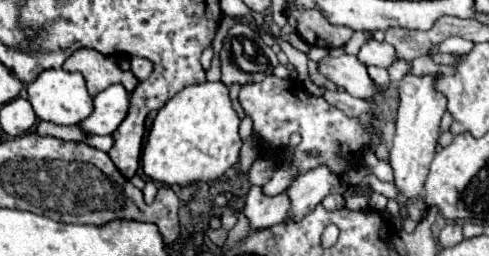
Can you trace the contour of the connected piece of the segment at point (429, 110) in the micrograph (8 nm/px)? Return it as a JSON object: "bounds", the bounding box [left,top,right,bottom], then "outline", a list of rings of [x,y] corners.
{"bounds":[390,74,446,200],"outline":[[[408,74],[398,84],[400,106],[396,118],[394,144],[390,148],[390,166],[394,170],[394,184],[408,200],[416,200],[424,192],[424,182],[428,176],[430,160],[436,154],[436,144],[440,136],[440,120],[446,112],[446,96],[434,90],[434,80],[438,74]]]}

